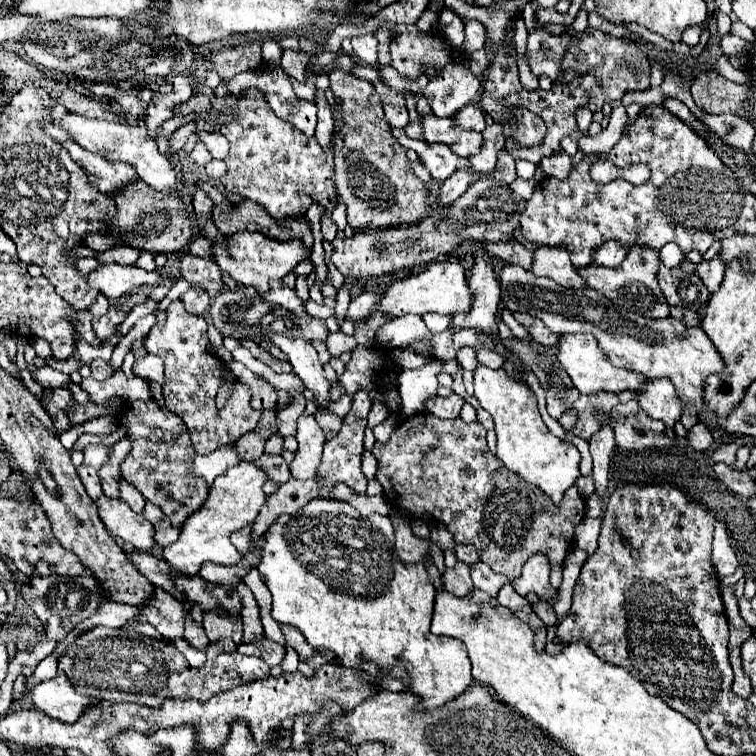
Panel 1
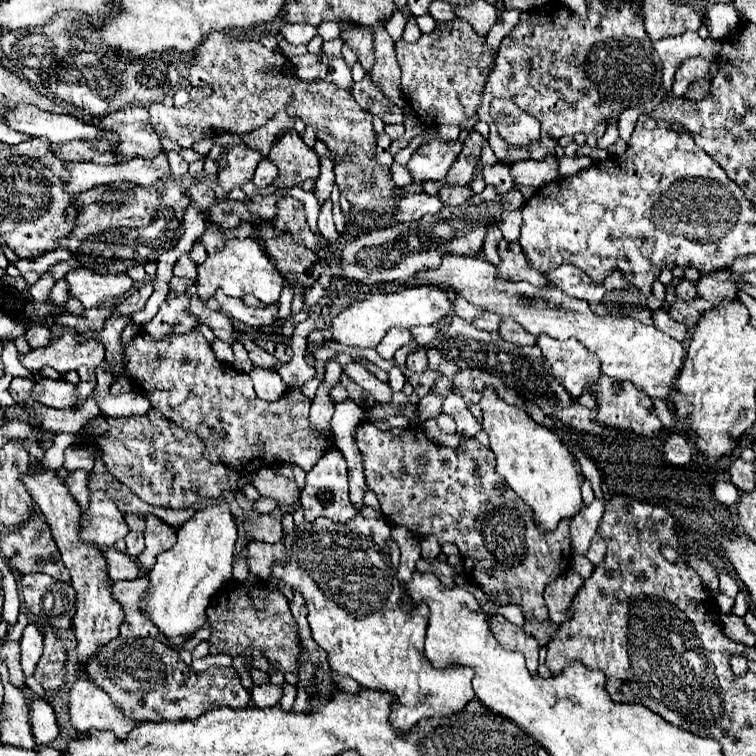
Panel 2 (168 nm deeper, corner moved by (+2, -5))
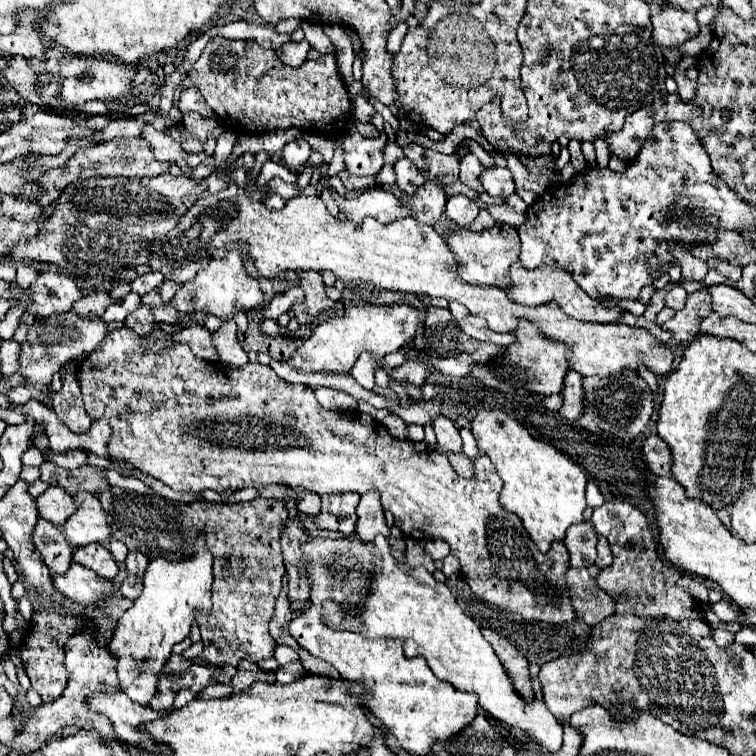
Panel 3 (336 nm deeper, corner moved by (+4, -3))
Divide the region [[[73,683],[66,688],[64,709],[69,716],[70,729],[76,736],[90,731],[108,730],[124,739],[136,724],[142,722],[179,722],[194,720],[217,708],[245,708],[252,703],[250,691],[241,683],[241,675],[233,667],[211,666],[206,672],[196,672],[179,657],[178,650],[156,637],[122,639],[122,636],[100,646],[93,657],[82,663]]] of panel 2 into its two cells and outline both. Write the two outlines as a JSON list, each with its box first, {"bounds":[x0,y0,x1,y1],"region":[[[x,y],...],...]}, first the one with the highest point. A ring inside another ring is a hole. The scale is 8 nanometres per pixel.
[{"bounds":[78,636,252,724],"region":[[[118,636],[100,646],[78,672],[78,677],[105,690],[124,716],[136,724],[194,720],[219,707],[237,710],[252,703],[250,691],[241,683],[241,675],[235,668],[214,665],[206,672],[196,672],[183,662],[176,648],[156,637],[122,639]]]},{"bounds":[64,676,136,739],"region":[[[77,676],[65,692],[64,709],[67,716],[69,716],[71,732],[78,737],[87,736],[90,731],[108,730],[113,732],[117,738],[124,739],[136,726],[134,720],[124,716],[105,690],[99,688],[94,682]]]}]

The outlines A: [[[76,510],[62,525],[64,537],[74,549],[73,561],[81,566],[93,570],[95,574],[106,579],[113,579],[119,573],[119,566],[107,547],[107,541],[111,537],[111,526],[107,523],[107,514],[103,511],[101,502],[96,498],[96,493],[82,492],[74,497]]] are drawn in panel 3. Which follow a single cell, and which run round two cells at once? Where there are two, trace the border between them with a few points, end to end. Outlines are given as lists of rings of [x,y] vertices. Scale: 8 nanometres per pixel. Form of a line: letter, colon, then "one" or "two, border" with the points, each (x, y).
A: two, border (106, 544), (103, 542), (92, 542), (80, 545), (74, 549)

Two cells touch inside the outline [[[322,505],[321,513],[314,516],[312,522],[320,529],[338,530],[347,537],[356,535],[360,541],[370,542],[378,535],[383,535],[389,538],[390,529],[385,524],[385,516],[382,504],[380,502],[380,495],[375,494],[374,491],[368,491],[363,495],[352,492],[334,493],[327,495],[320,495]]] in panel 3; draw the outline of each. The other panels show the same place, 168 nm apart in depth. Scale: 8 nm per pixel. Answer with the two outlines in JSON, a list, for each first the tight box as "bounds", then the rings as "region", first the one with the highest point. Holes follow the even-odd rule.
[{"bounds":[356,491,390,542],"region":[[[368,491],[361,495],[359,504],[357,505],[356,514],[358,521],[356,525],[356,536],[360,541],[370,542],[378,535],[389,538],[390,529],[385,524],[385,516],[380,495],[374,491]]]},{"bounds":[312,492,361,537],"region":[[[352,492],[320,495],[321,513],[312,522],[320,529],[338,530],[347,537],[356,535],[357,505],[361,495]]]}]

